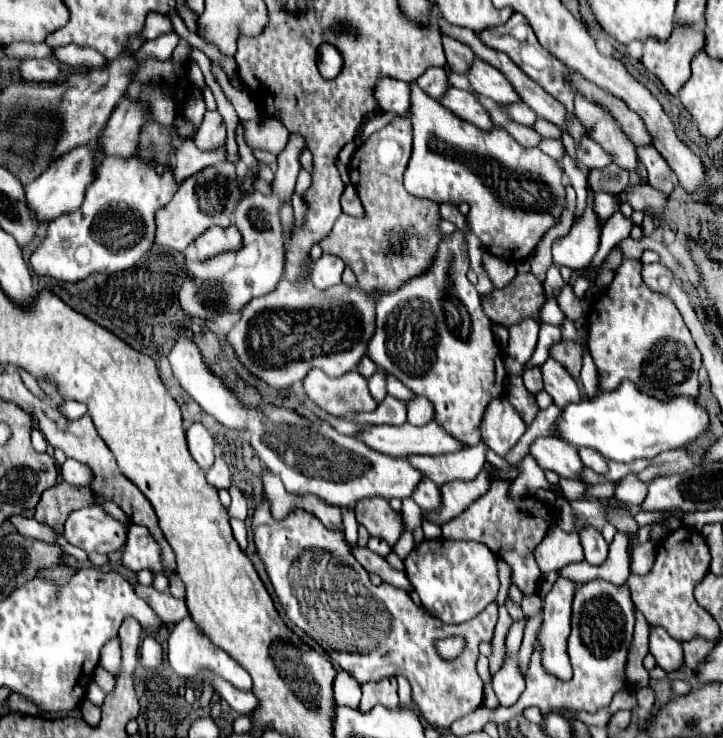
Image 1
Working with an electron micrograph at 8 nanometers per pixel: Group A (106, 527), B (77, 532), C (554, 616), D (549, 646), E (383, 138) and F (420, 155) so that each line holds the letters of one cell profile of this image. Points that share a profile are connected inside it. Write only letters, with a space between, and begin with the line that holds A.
A B
C D
E
F

